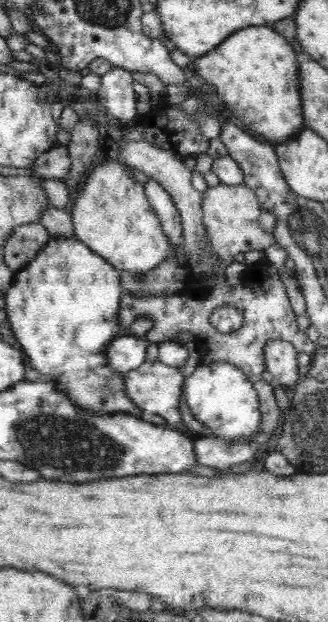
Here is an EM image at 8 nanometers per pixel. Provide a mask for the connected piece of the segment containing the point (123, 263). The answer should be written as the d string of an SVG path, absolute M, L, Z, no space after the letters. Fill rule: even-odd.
M110 153L101 164L87 174L81 192L73 203L71 212L74 234L85 245L89 246L95 253L101 255L109 261L117 270L129 272L145 273L159 266L161 262L175 256L175 246L170 244L170 240L162 229L159 217L152 210L151 204L145 194L143 183L139 183L123 162Z

